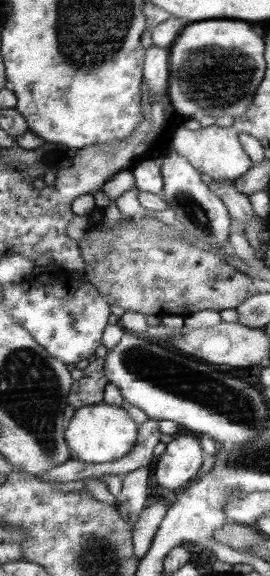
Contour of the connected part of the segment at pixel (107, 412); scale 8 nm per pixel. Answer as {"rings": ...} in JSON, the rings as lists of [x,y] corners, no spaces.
{"rings":[[[103,402],[83,405],[74,410],[68,421],[66,440],[67,447],[71,450],[71,459],[88,464],[114,462],[134,448],[138,440],[138,427],[124,408]]]}

